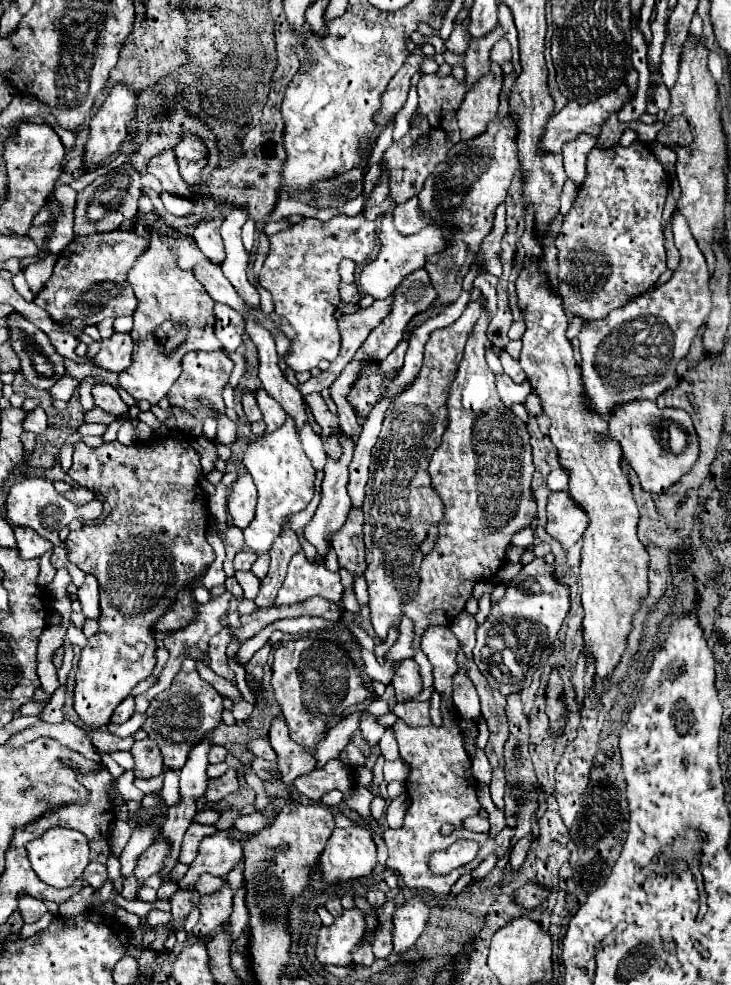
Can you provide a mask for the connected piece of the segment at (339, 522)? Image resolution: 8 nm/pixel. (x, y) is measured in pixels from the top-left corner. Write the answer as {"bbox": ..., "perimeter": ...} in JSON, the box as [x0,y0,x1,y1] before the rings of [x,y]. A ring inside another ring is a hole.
{"bbox":[305,436,353,562],"perimeter":[[[341,436],[341,442],[343,442],[343,456],[337,462],[331,460],[331,458],[327,458],[325,478],[323,478],[323,486],[321,486],[323,488],[321,502],[319,502],[319,508],[317,508],[315,516],[305,526],[305,538],[317,550],[317,556],[315,556],[313,562],[323,562],[325,560],[325,556],[329,552],[331,538],[335,536],[335,532],[339,532],[339,528],[343,526],[343,520],[347,520],[347,512],[351,510],[351,502],[349,502],[349,496],[347,496],[347,488],[345,486],[347,486],[347,466],[349,466],[351,456],[353,456],[353,444],[345,436]]]}

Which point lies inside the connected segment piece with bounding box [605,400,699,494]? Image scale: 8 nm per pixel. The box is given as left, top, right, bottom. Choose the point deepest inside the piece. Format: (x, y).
(636, 426)

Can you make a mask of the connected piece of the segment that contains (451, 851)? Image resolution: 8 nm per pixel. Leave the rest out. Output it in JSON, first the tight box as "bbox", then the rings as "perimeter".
{"bbox":[431,840,479,874],"perimeter":[[[467,840],[455,842],[451,848],[435,852],[431,856],[431,870],[435,874],[447,874],[447,872],[471,862],[477,856],[477,850],[479,850],[479,846],[475,842],[467,842]]]}

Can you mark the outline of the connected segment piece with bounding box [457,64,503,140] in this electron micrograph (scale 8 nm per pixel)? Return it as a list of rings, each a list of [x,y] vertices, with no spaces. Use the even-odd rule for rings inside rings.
[[[491,64],[491,72],[483,76],[465,94],[461,108],[457,110],[457,122],[461,130],[461,140],[471,140],[487,130],[487,124],[497,118],[499,92],[501,92],[503,72],[497,64]]]

